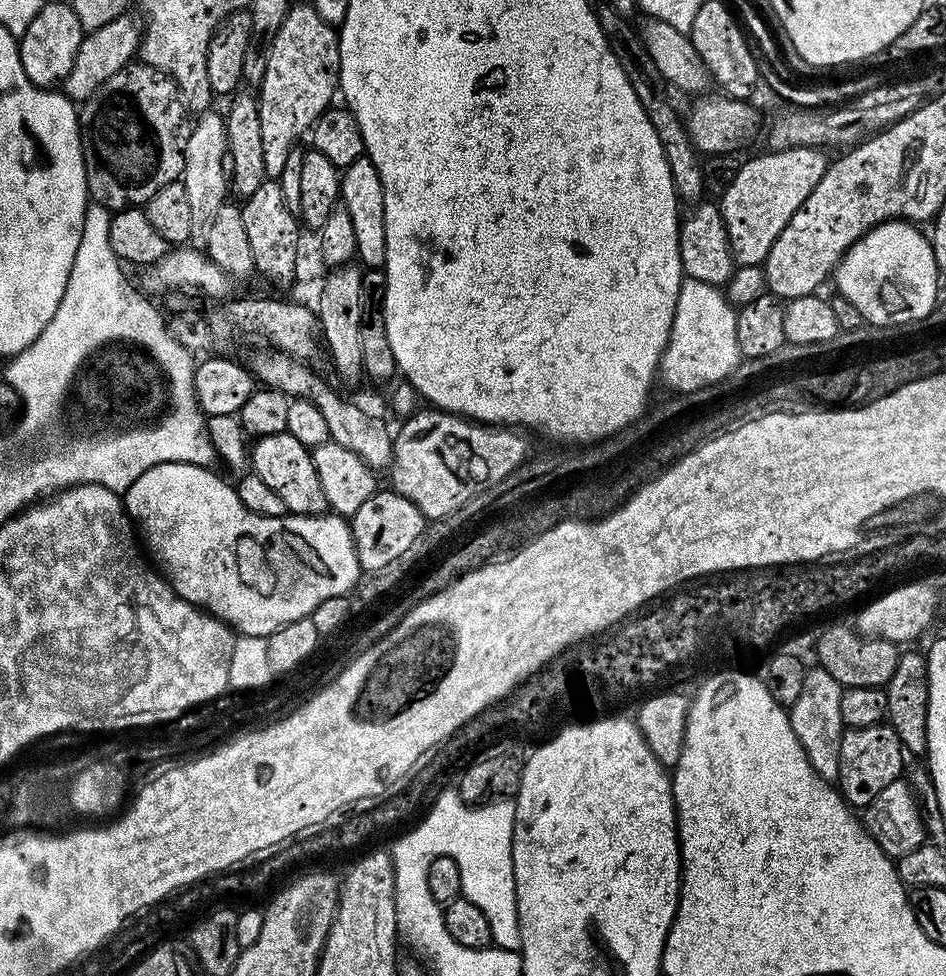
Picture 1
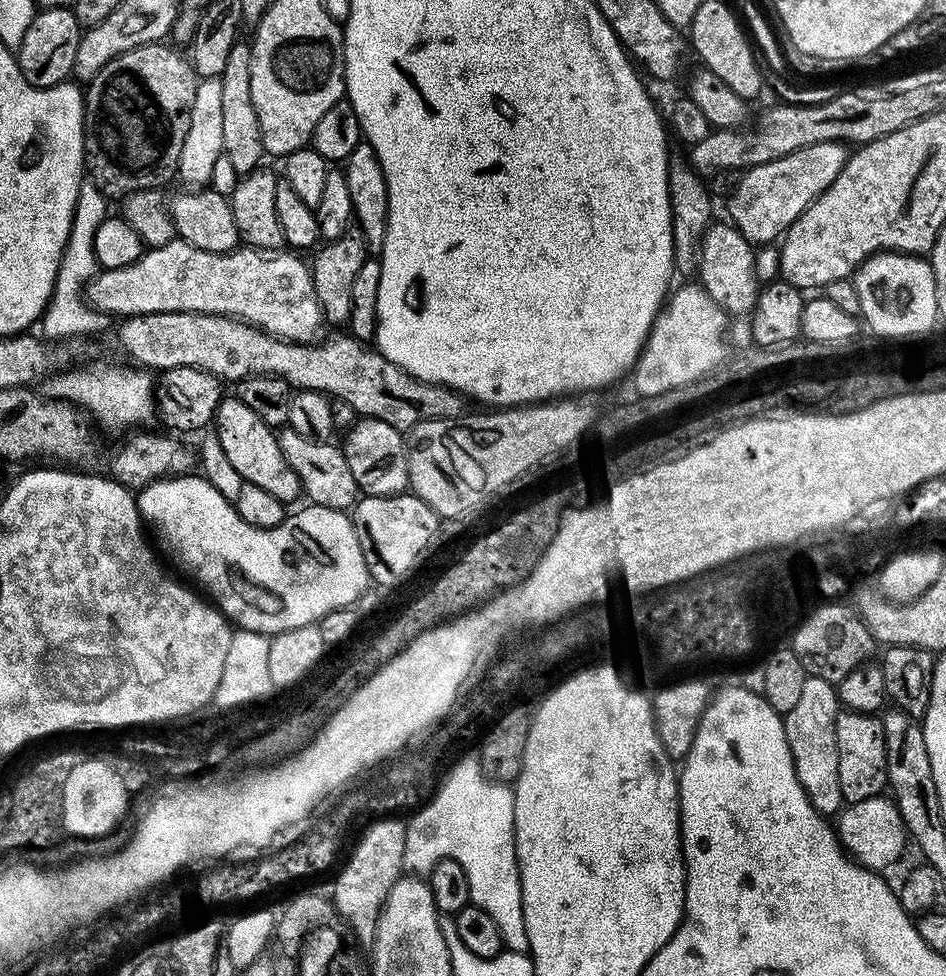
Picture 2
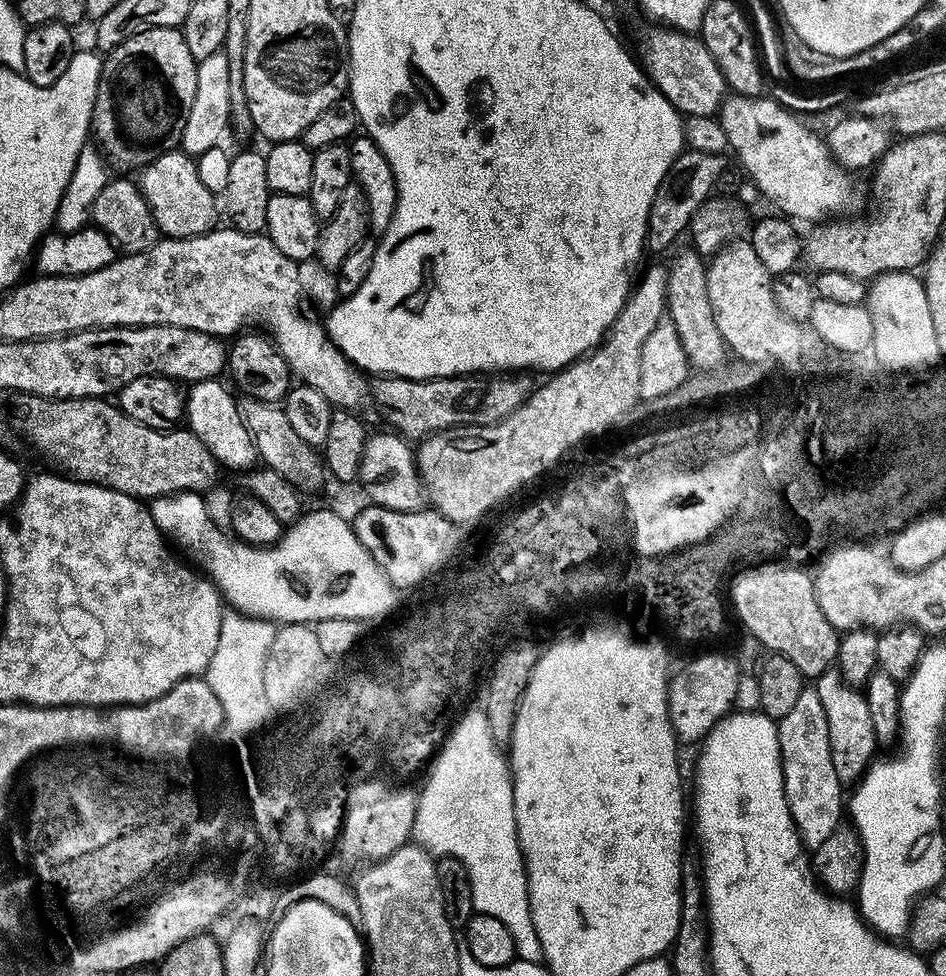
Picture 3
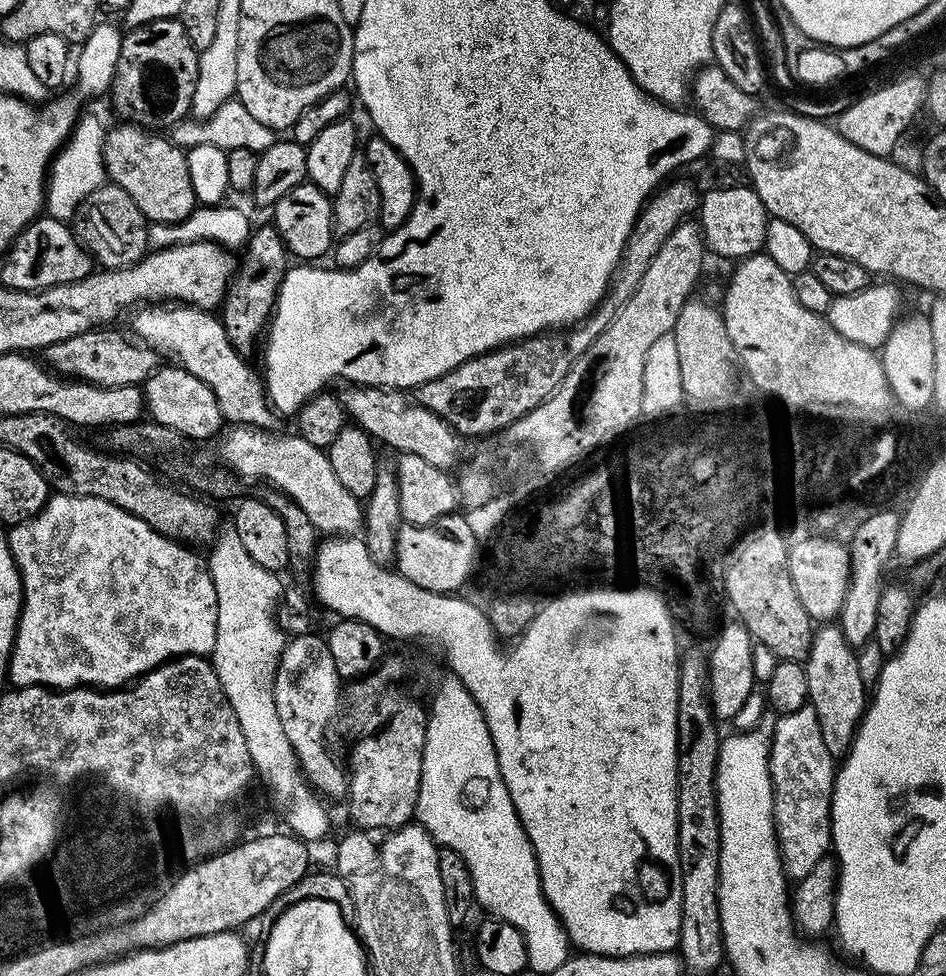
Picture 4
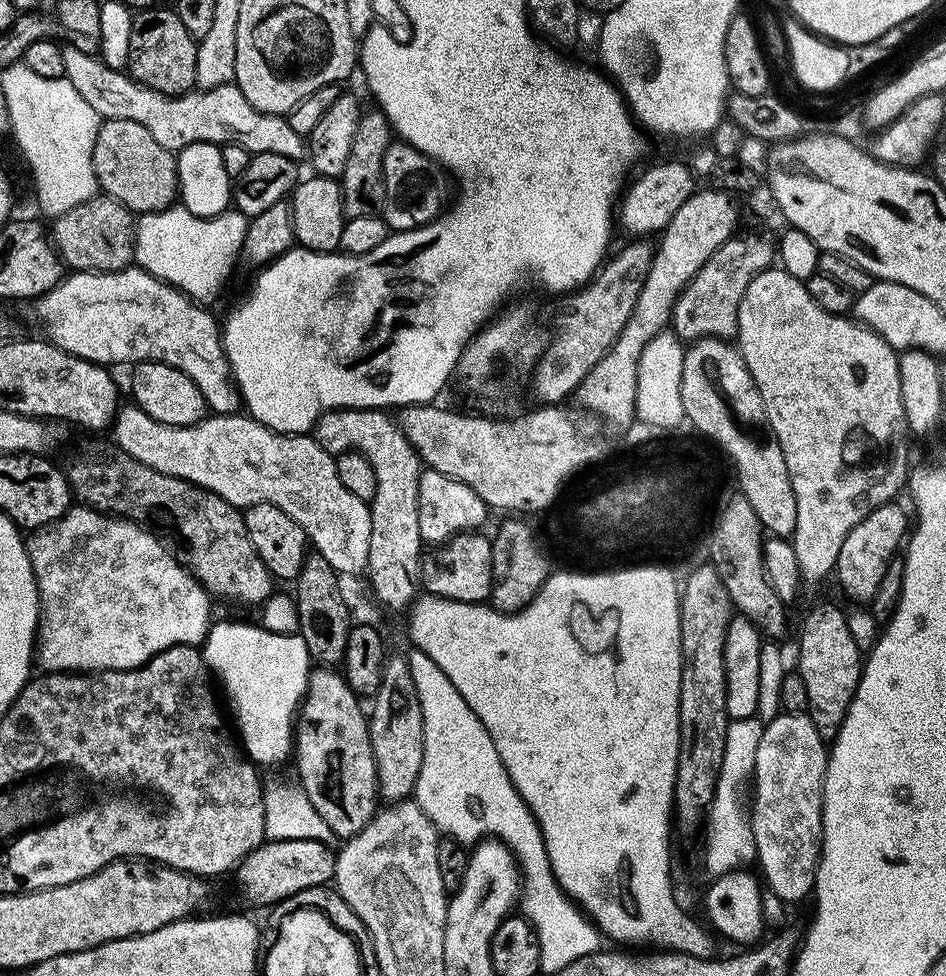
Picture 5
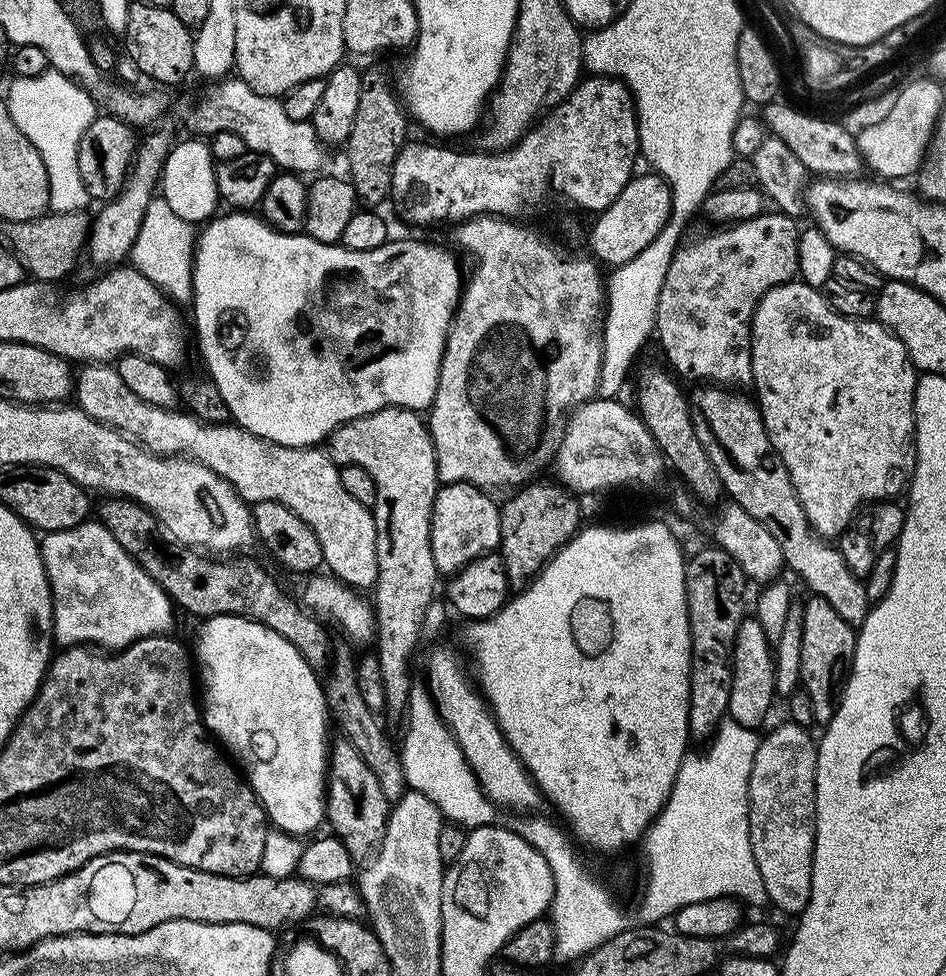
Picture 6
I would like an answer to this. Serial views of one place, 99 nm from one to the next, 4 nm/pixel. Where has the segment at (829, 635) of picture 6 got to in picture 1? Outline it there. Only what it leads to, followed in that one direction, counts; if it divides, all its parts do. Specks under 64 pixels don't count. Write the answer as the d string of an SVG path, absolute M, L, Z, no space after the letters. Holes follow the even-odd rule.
M888 723L850 728L842 734L842 750L838 754L838 791L853 809L867 808L890 782L901 779L906 753L898 734Z

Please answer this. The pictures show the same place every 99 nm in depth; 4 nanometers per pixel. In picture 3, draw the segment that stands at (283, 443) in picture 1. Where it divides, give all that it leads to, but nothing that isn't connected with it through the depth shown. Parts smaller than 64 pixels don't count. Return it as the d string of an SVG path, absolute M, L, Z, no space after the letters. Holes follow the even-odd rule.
M219 379L198 380L186 392L186 427L202 442L206 442L206 450L214 454L214 458L225 469L244 468L248 470L257 463L256 447L252 441L250 430L244 424L240 414L237 397L228 393L229 385L220 384Z

